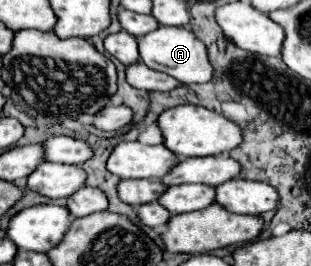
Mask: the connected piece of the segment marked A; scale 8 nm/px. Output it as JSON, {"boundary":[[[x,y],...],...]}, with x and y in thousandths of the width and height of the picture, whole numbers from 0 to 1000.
{"boundary":[[[514,98],[482,128],[463,128],[444,143],[444,188],[450,226],[508,271],[547,278],[585,316],[624,316],[624,308],[669,308],[682,293],[682,241],[669,233],[662,180],[643,165],[643,150],[605,113],[605,105],[553,105],[553,98]]]}

